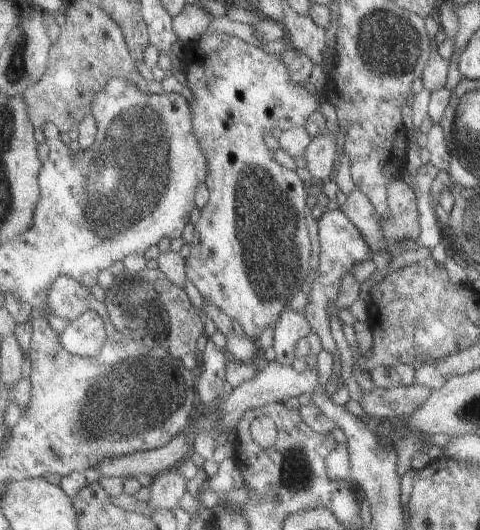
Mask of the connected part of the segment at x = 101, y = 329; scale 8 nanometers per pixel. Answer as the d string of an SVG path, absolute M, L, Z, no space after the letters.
M87 311L71 321L59 335L61 345L79 356L97 357L108 339L108 325L97 311Z

